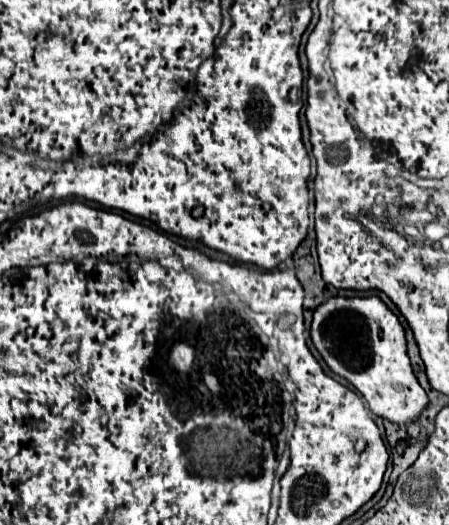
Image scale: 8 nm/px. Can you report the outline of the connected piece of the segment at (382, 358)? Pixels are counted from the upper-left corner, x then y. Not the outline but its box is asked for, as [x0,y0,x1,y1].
[310,296,430,426]

